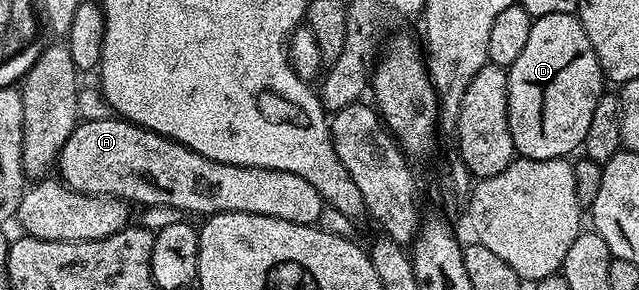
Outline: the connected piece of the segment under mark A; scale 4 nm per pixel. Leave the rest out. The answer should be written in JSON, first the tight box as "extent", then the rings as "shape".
{"extent":[55,116,327,226],"shape":[[[120,116],[109,118],[93,118],[90,122],[78,121],[77,127],[67,136],[67,144],[63,144],[61,155],[57,157],[55,166],[61,174],[60,181],[77,190],[80,194],[96,194],[99,198],[119,198],[123,202],[136,204],[141,208],[151,206],[168,206],[170,210],[189,214],[225,214],[226,212],[247,212],[259,216],[275,216],[279,220],[287,220],[291,224],[312,226],[320,223],[321,214],[327,209],[327,203],[320,192],[311,184],[311,180],[303,180],[295,172],[283,172],[275,168],[255,168],[254,166],[236,166],[223,164],[210,158],[204,158],[172,142],[153,130],[144,130],[134,122],[127,122]]]}

